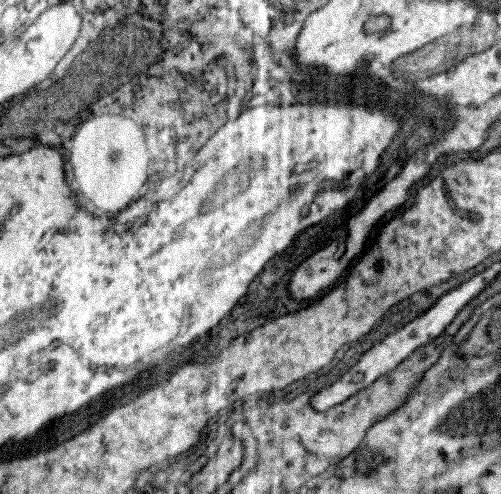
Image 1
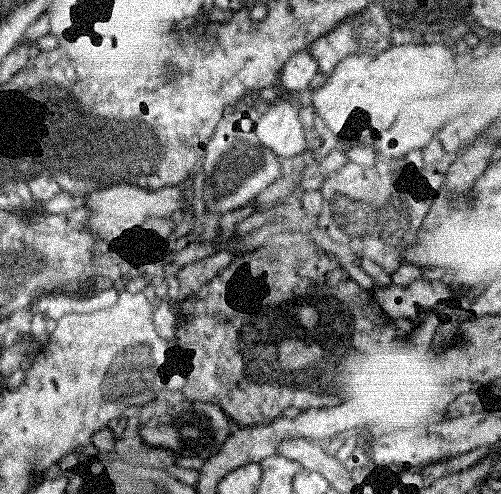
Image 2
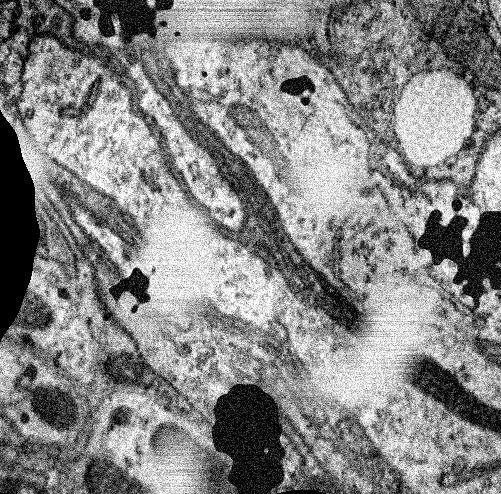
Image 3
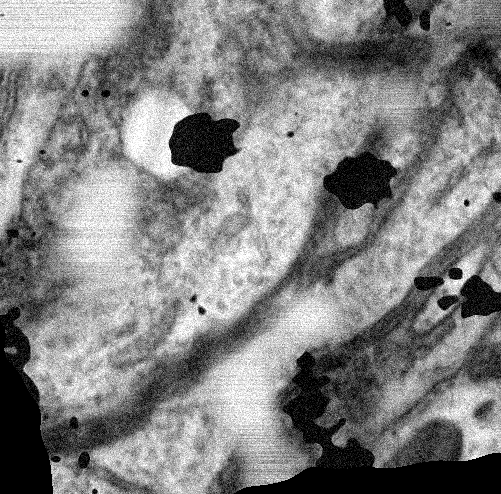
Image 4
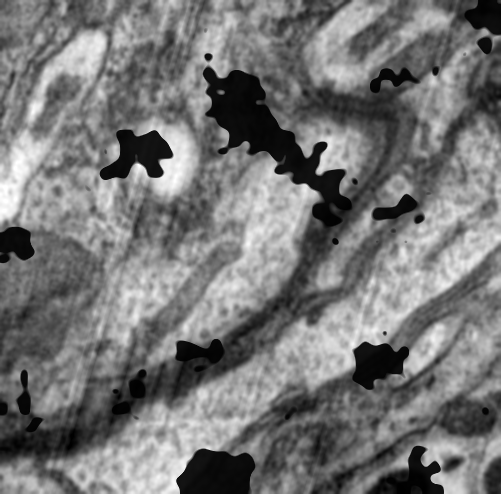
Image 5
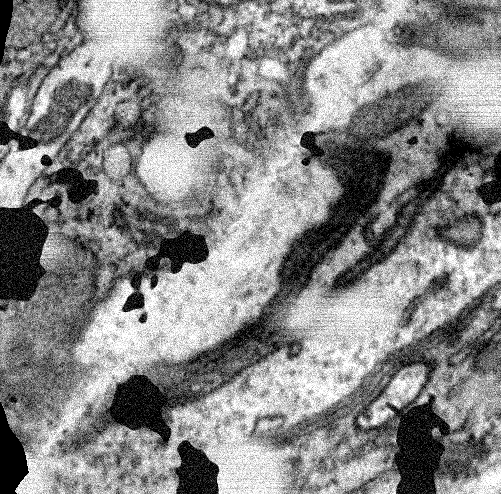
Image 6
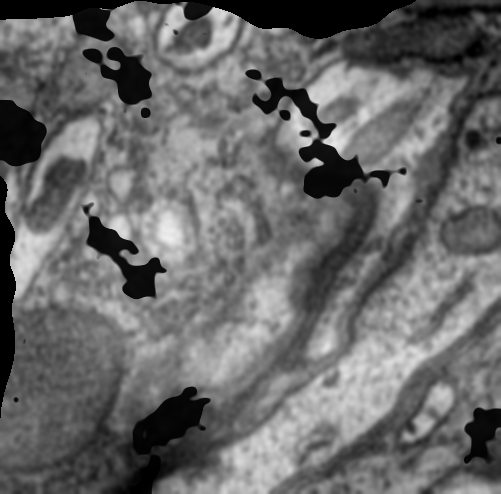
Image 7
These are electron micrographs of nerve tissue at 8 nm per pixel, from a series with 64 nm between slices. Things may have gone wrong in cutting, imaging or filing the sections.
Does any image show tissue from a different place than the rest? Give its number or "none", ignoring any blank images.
2

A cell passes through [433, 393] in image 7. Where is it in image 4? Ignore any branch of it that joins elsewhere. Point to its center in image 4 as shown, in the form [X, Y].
[453, 288]

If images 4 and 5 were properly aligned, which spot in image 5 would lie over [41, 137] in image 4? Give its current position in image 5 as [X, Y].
[44, 144]

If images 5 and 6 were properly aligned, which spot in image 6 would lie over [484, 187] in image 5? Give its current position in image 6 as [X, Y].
[473, 231]

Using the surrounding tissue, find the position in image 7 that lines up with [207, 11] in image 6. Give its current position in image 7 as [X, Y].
[185, 69]

